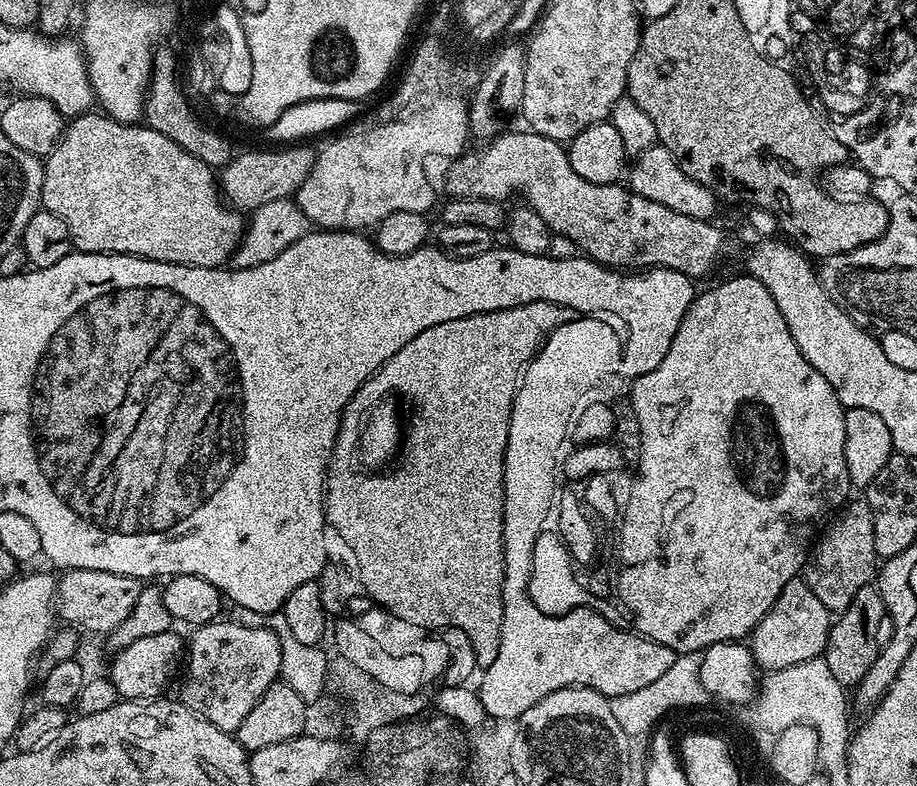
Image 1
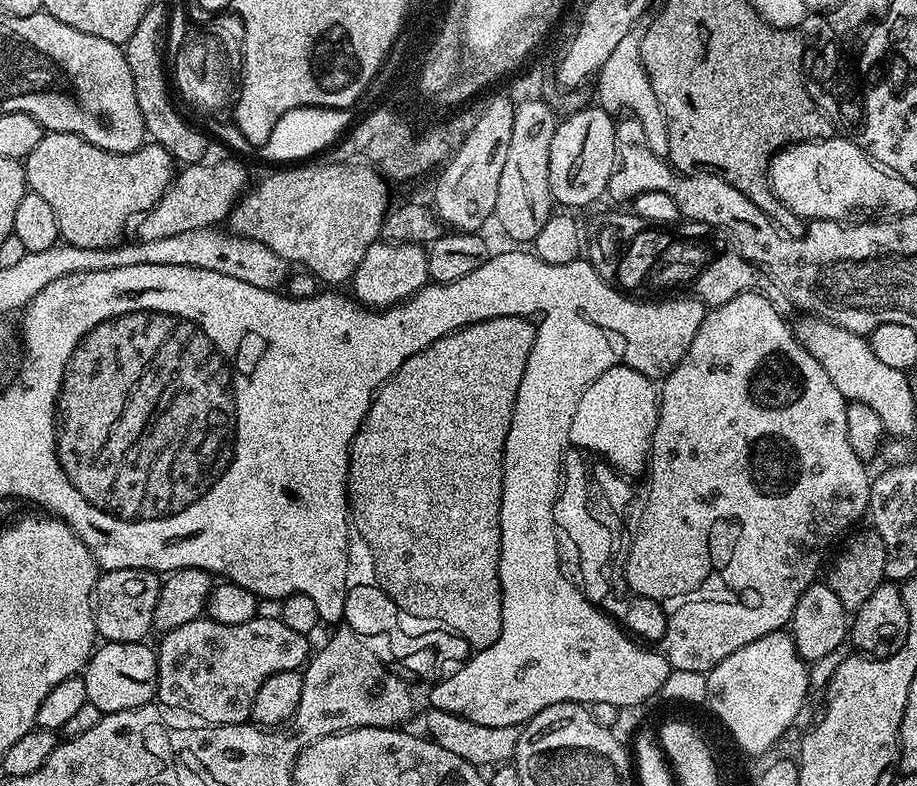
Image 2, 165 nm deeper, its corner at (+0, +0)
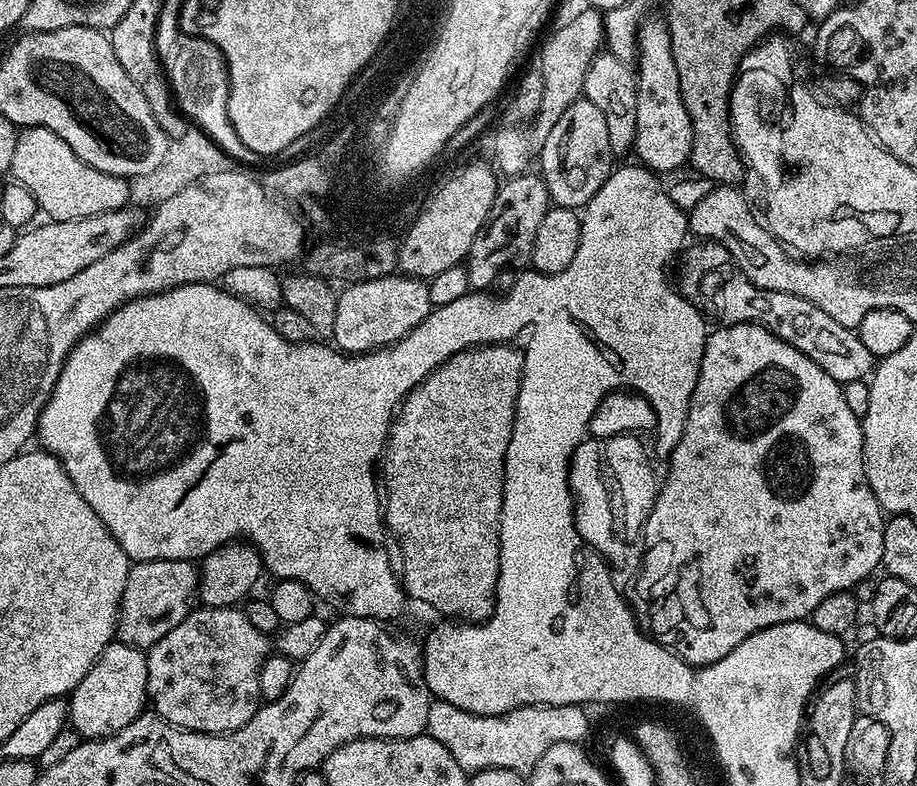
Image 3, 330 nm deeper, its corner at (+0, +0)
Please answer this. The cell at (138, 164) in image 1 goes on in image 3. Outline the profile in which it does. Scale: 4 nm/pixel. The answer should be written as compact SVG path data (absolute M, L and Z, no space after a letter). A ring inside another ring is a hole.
M20 128L14 146L10 176L34 194L39 211L49 221L81 220L94 214L116 212L129 203L129 181L96 168L78 154L52 128Z

